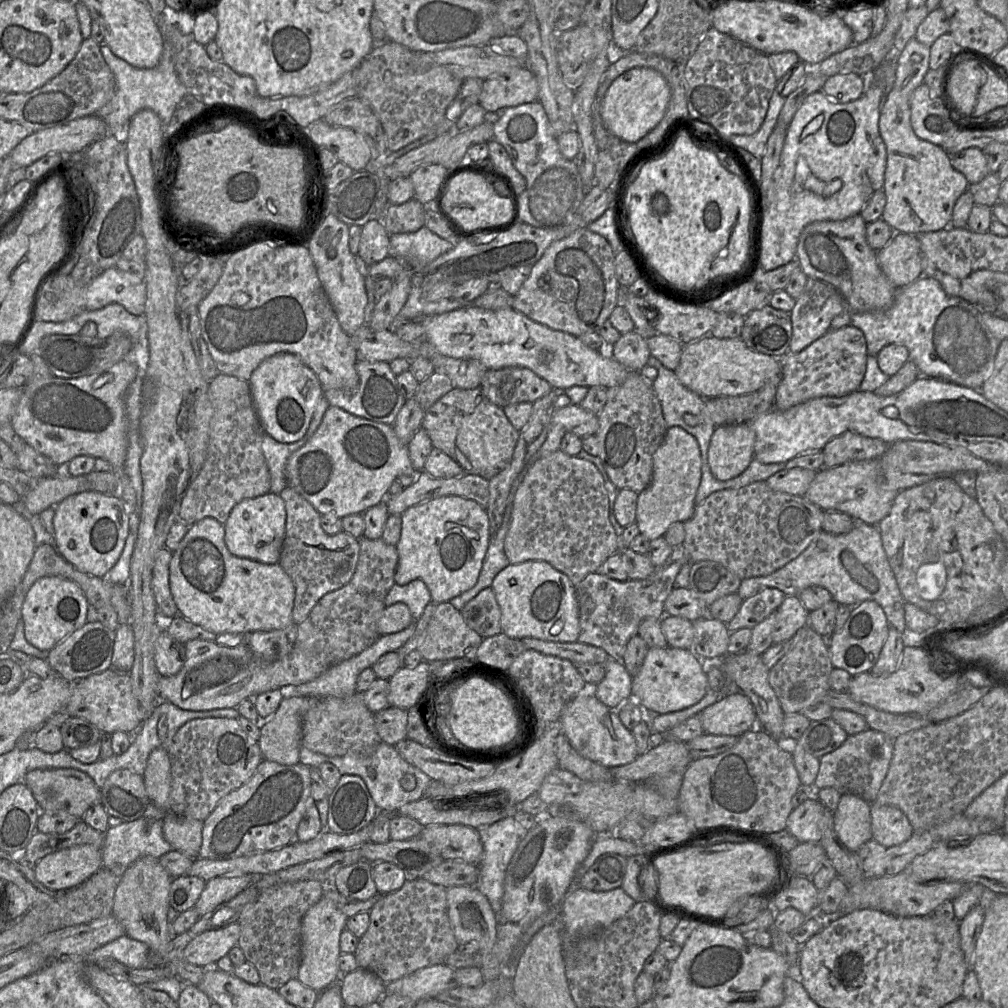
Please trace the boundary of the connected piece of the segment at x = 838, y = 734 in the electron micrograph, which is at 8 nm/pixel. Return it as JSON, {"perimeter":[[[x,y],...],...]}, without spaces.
{"perimeter":[[[828,718],[811,721],[795,743],[811,755],[821,758],[823,755],[838,749],[848,736],[838,723]]]}

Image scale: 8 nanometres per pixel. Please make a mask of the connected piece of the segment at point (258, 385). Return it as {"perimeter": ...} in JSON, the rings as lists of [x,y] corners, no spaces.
{"perimeter":[[[278,353],[263,360],[249,380],[255,408],[265,434],[278,442],[293,443],[306,433],[323,389],[316,374],[292,353]]]}

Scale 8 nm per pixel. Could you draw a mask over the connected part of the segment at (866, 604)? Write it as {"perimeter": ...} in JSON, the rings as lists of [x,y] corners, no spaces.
{"perimeter":[[[866,600],[852,607],[843,627],[835,630],[828,638],[828,646],[834,668],[844,669],[855,676],[869,672],[876,664],[888,637],[890,625],[882,607],[873,600]]]}

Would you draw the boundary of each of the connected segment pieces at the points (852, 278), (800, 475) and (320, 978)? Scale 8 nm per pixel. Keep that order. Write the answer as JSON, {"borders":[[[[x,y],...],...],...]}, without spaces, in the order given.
{"borders":[[[[860,214],[840,221],[812,222],[802,230],[796,248],[796,260],[806,276],[835,287],[851,312],[886,311],[896,291],[879,266],[877,251],[867,242],[866,224]]],[[[791,468],[782,469],[765,480],[767,486],[774,491],[804,496],[817,471]]],[[[325,896],[312,905],[302,918],[301,962],[296,979],[318,993],[339,982],[341,977],[338,968],[338,958],[341,955],[340,935],[346,929],[348,918],[333,901]]]]}

